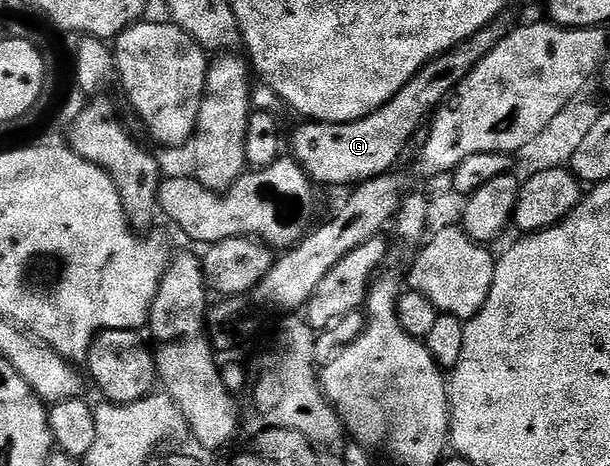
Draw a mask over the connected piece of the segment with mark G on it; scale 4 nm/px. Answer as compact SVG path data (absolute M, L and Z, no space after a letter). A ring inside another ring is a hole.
M501 16L490 25L483 26L474 36L427 62L390 101L370 112L370 116L353 122L305 121L305 126L298 127L293 134L291 131L291 157L300 163L315 183L322 182L326 186L352 188L377 178L379 174L389 173L395 167L392 165L403 156L404 149L411 144L412 137L419 132L428 109L430 114L433 108L439 107L513 29L514 22L508 16Z

